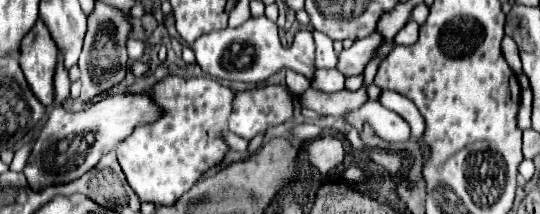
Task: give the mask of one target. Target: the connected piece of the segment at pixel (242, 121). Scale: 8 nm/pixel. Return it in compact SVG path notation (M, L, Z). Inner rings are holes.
M268 84L268 86L256 88L256 90L236 92L228 126L234 134L238 134L246 140L252 140L260 132L266 134L268 128L274 128L274 126L280 126L280 124L286 124L292 120L292 112L294 112L292 98L294 98L294 94L284 84Z

